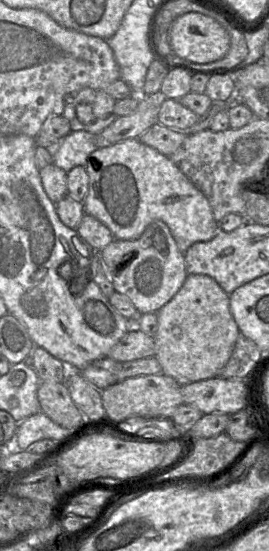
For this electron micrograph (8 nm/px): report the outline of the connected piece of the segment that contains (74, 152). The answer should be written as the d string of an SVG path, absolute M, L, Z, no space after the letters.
M71 131L62 139L62 145L53 156L53 163L68 172L76 166L84 166L96 149L98 148L94 134L87 131Z

